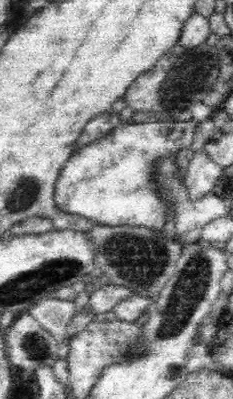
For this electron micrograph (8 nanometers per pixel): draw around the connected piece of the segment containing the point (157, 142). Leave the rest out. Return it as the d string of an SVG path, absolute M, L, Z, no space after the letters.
M187 115L173 121L121 123L104 136L81 142L60 168L54 180L53 200L57 210L81 216L102 225L146 226L162 229L165 217L157 207L157 196L146 187L148 158L192 143L197 122Z

